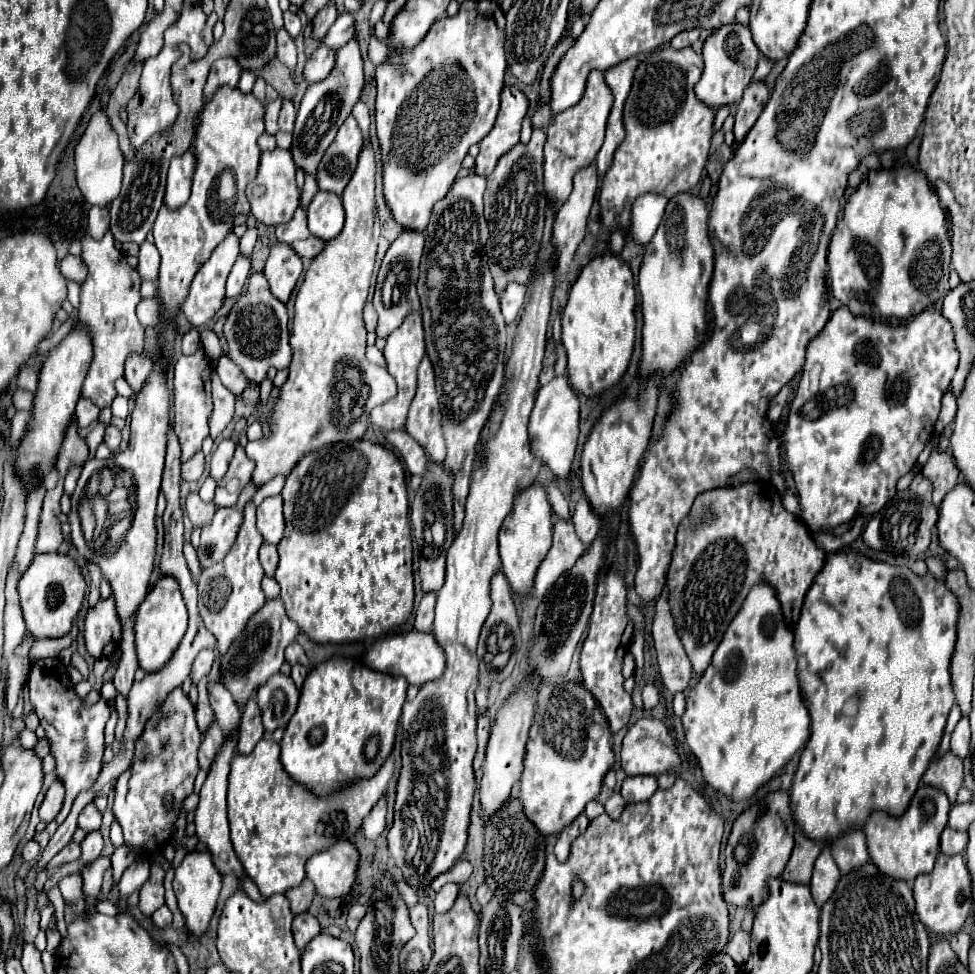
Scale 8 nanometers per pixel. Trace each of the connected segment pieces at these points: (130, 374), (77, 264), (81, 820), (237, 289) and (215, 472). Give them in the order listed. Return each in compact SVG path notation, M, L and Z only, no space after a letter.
M144 353L142 355L130 355L128 361L126 361L126 381L128 385L132 387L132 393L138 395L142 391L142 387L146 385L146 379L150 375L154 367L154 361L150 357L146 357Z
M66 255L60 261L60 273L64 275L66 281L74 281L78 285L82 285L84 279L86 279L86 267L82 265L82 259L80 257L72 257L72 255Z
M94 803L86 805L84 811L82 811L80 817L78 817L78 827L80 827L82 831L90 833L90 831L98 831L98 829L100 829L100 823L102 823L102 815L98 813L96 805L94 805Z
M240 255L230 271L230 277L228 277L228 283L226 283L226 295L228 297L238 297L244 289L244 283L250 275L250 255Z
M222 441L220 445L218 445L218 449L214 451L214 455L212 455L212 459L210 459L210 477L218 483L222 477L224 477L224 473L226 473L226 469L228 469L228 463L230 463L230 459L232 459L232 455L234 455L234 449L236 449L236 443L234 441Z

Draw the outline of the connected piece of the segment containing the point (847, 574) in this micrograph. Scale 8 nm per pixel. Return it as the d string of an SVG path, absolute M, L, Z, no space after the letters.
M834 551L826 555L826 565L822 573L818 573L814 585L808 589L802 615L798 619L796 631L794 631L794 649L796 649L796 659L798 659L798 677L802 685L802 693L808 703L810 711L810 739L800 755L798 771L794 775L792 783L792 793L790 793L790 807L792 807L792 817L800 823L804 833L810 839L836 839L850 827L862 827L866 823L866 817L870 815L872 809L890 813L890 815L902 815L906 811L906 805L910 803L910 797L916 793L922 773L926 771L932 755L936 753L944 725L948 719L948 713L954 705L954 687L952 687L952 677L950 677L950 659L954 655L956 647L956 625L958 625L958 599L944 581L938 581L932 573L926 575L916 575L908 567L896 567L888 565L882 561L874 561L870 557L864 557L862 553L844 553L844 551Z

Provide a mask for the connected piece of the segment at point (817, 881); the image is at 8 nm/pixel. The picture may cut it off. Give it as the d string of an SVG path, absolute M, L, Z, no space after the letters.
M824 847L820 857L814 863L814 875L810 881L812 895L814 895L818 907L822 907L824 901L828 901L830 893L834 891L834 885L838 883L838 877L840 877L840 871L832 859L830 847Z

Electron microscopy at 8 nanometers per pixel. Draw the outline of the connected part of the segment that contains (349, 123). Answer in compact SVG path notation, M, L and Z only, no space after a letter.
M348 117L342 123L342 127L338 129L336 139L326 149L326 153L318 165L318 171L316 171L318 191L342 195L344 187L348 185L348 181L356 169L356 161L358 161L358 153L360 153L362 145L364 145L364 141L362 141L358 123L354 117Z

